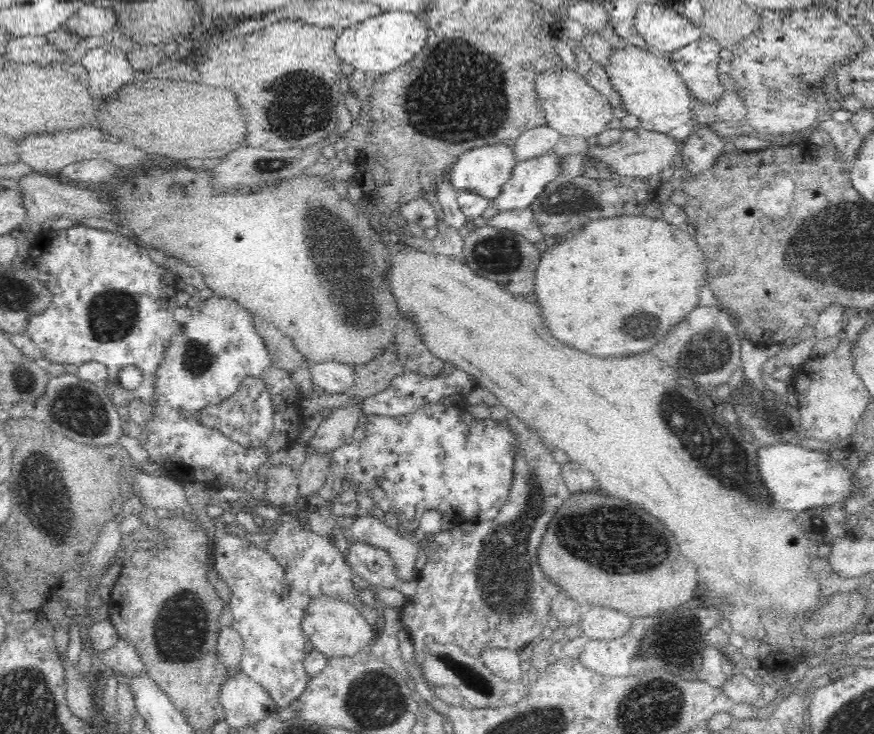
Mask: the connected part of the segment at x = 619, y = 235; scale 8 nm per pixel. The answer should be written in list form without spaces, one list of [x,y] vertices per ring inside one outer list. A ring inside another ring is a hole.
[[[623,215],[594,220],[557,238],[554,246],[542,254],[535,282],[536,296],[558,340],[566,340],[566,344],[598,356],[630,356],[650,351],[698,306],[700,288],[706,284],[708,274],[706,260],[690,234],[662,219]]]

